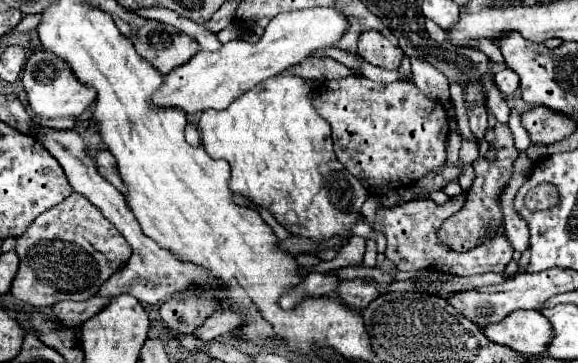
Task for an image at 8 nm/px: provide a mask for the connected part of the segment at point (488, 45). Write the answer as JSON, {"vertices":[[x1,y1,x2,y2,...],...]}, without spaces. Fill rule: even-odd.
{"vertices":[[480,38,480,40,470,40,470,44,472,44,472,48,482,50,492,62,496,62,496,64,500,64,500,66,506,66,506,62,504,62,504,58,502,58,502,54,500,54,500,48,498,48,492,40]]}

